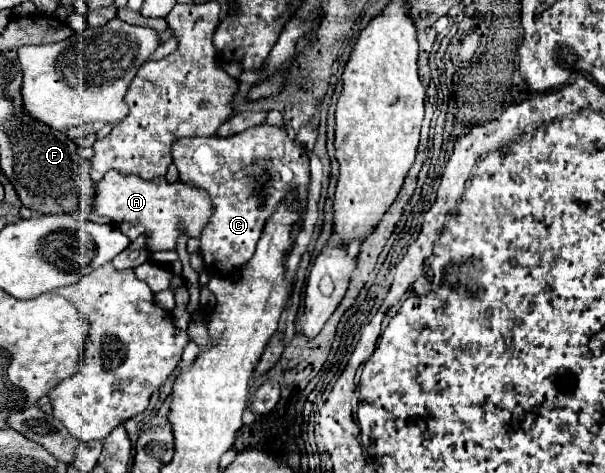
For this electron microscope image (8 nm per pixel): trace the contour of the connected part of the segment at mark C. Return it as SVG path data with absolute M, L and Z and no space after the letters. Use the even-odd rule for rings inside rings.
M263 124L263 126L249 128L245 132L239 132L235 136L229 136L229 138L183 138L183 140L175 140L175 144L171 146L171 156L173 156L173 164L179 168L179 180L205 190L211 198L213 214L201 232L201 256L203 256L205 268L213 274L231 274L231 272L239 270L243 264L247 264L247 260L251 260L255 246L257 246L257 240L263 232L265 220L275 212L279 202L283 202L283 198L289 192L295 190L295 194L297 194L295 208L301 214L305 212L307 184L309 184L309 156L307 156L307 150L303 146L293 142L285 134L285 130L281 130L277 126ZM265 168L275 168L275 176L269 178L263 172ZM269 180L273 182L273 186L265 184Z

